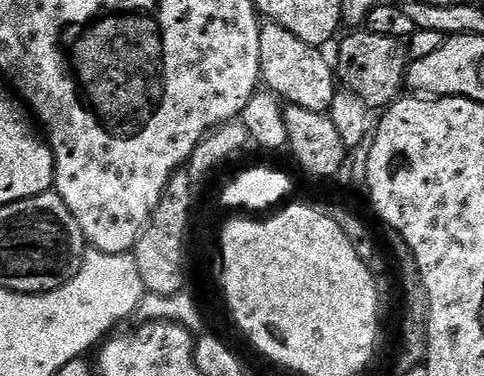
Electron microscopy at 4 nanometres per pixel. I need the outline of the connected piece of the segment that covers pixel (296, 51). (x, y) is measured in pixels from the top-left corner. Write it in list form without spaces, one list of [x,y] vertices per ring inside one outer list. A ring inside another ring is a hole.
[[[265,22],[260,28],[262,61],[260,77],[263,86],[279,97],[285,104],[311,111],[327,112],[338,90],[338,79],[331,62],[324,60],[324,51],[311,47],[306,41],[294,37],[276,23]]]

